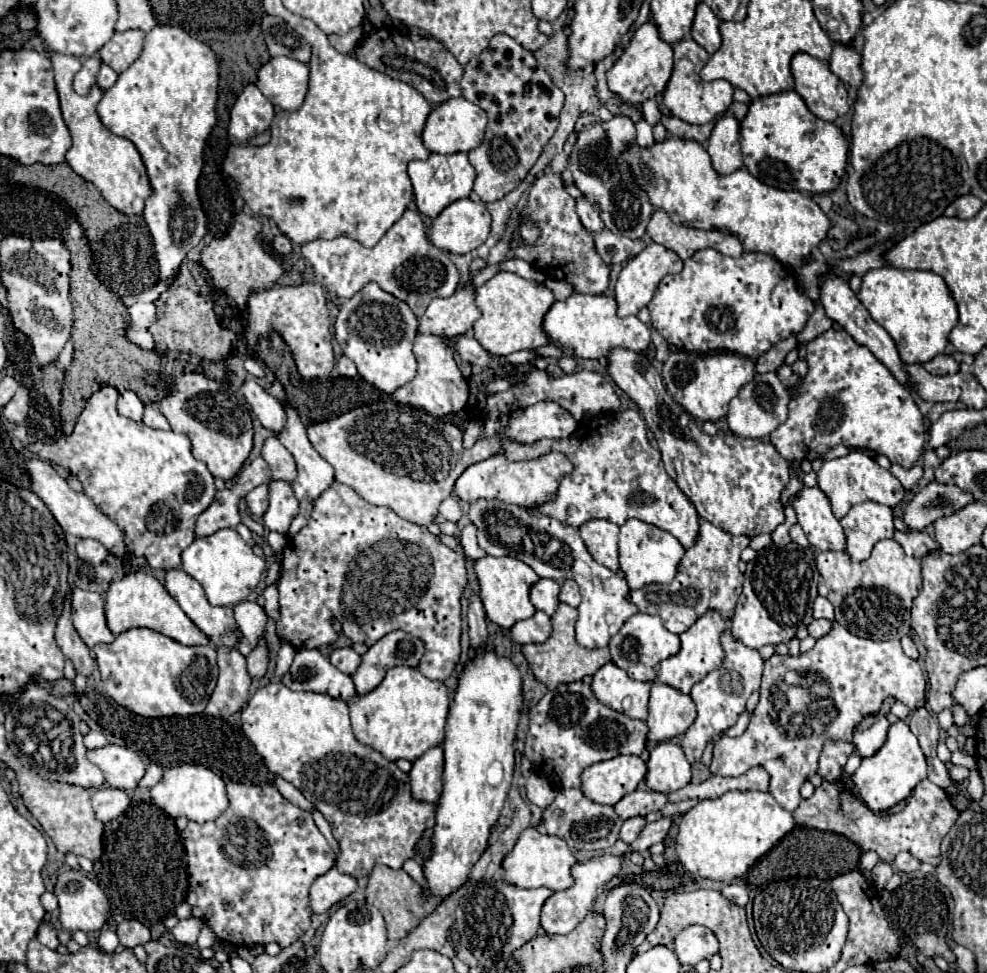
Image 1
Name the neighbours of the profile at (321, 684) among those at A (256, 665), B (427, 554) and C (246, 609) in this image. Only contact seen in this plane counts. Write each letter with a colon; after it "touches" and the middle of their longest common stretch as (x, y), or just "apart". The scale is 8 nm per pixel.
A: apart
B: touches (307, 648)
C: apart

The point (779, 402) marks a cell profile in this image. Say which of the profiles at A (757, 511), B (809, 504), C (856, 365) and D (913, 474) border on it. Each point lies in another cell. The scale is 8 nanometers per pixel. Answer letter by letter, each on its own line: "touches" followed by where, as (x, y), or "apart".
A: touches (745, 437)
B: apart
C: touches (786, 417)
D: apart

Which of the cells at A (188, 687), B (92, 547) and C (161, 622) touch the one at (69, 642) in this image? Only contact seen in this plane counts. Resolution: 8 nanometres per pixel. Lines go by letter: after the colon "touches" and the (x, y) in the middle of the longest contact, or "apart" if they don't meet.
A: touches (93, 657)
B: apart
C: apart

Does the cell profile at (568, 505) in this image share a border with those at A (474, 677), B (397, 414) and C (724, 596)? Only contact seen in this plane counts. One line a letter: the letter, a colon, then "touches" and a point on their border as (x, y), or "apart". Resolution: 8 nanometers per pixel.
A: apart
B: touches (539, 440)
C: touches (697, 534)

